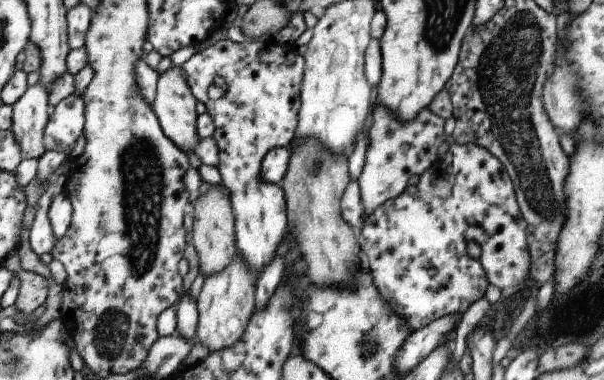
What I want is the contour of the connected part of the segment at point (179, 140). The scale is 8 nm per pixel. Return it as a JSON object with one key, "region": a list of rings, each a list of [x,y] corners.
{"region":[[[172,66],[166,73],[160,73],[155,85],[154,101],[151,104],[152,112],[158,121],[158,126],[162,134],[174,143],[180,151],[186,153],[187,150],[193,151],[195,145],[200,141],[196,133],[195,100],[182,77],[180,67]]]}

